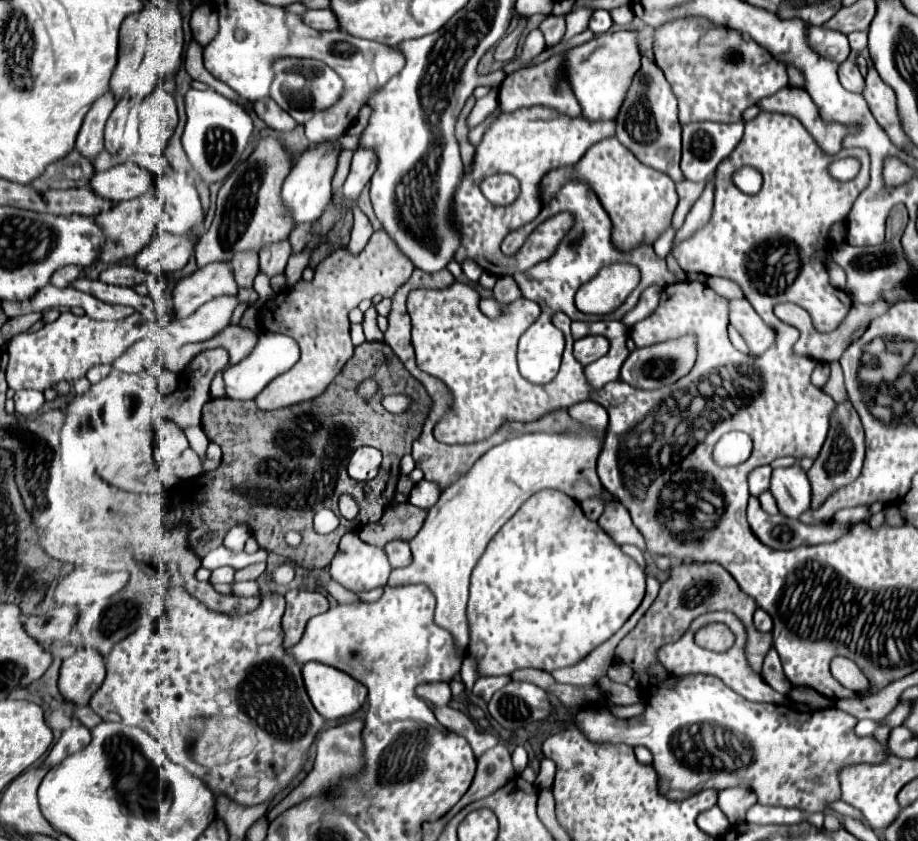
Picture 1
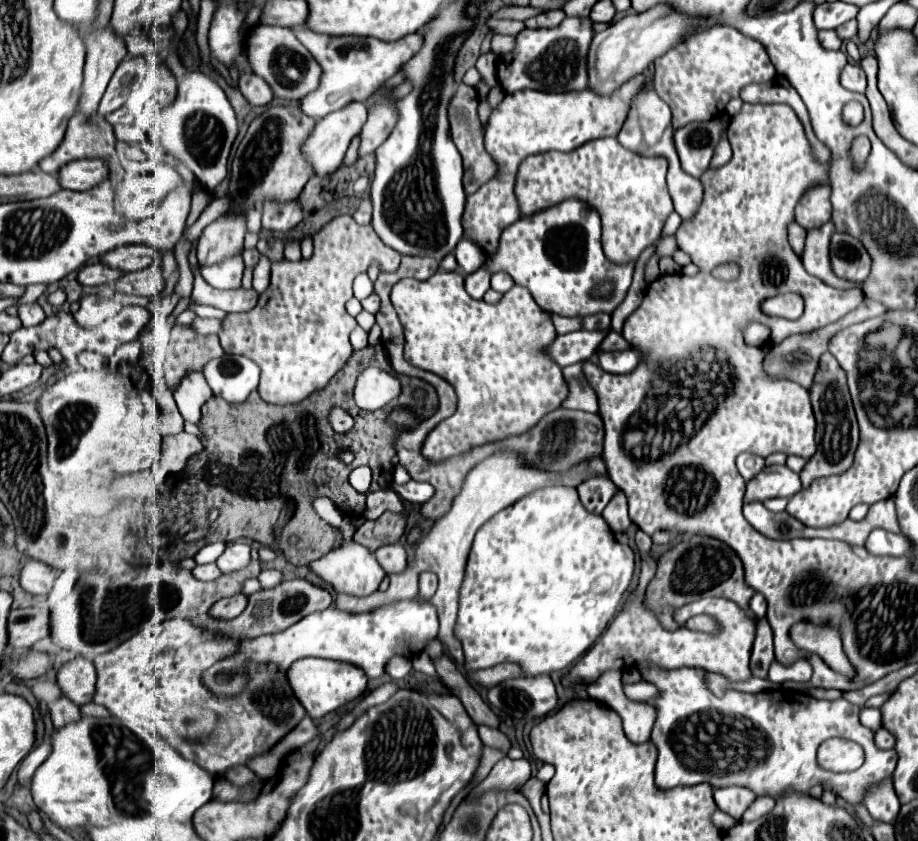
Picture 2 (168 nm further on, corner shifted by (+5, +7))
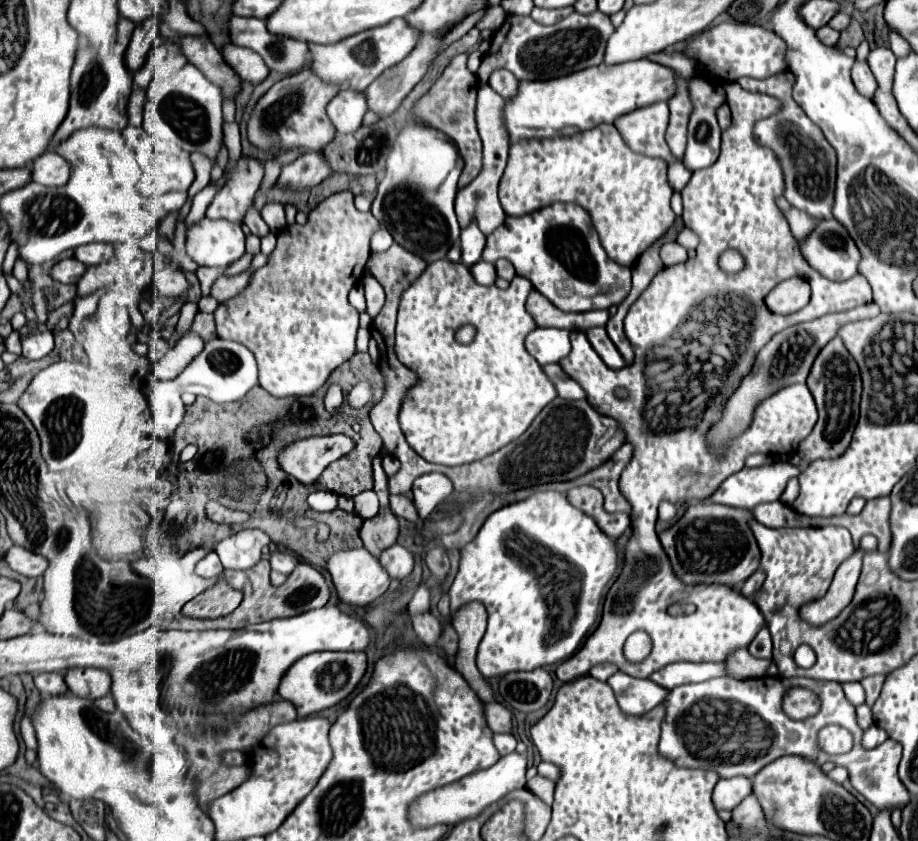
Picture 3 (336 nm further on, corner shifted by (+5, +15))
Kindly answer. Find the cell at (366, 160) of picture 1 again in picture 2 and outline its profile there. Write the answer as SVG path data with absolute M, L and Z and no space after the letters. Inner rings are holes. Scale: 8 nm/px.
M378 92L368 100L368 120L360 132L358 156L374 154L374 150L388 138L396 124L396 106L386 100L386 92Z

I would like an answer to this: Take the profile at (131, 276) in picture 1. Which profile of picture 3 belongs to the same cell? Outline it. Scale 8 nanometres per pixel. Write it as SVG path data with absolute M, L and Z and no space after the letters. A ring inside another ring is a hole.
M68 258L68 260L62 260L58 264L54 264L50 268L50 276L52 280L56 282L62 282L62 284L74 284L78 282L78 278L84 274L86 266L74 258Z

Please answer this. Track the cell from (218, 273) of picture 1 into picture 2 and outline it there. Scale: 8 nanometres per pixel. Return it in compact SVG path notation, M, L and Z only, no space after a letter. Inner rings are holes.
M220 216L216 222L206 226L198 238L198 264L212 266L228 256L238 256L244 248L244 236L244 216Z

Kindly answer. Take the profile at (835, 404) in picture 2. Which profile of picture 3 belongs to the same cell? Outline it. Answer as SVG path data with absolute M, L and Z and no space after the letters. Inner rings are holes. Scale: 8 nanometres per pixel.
M840 336L832 338L816 356L808 376L808 388L818 406L818 422L810 432L810 436L800 442L796 454L802 458L804 464L810 464L820 458L838 458L850 446L852 432L858 422L858 406L862 392L862 378L858 364L856 360L852 360L852 354L844 348Z

